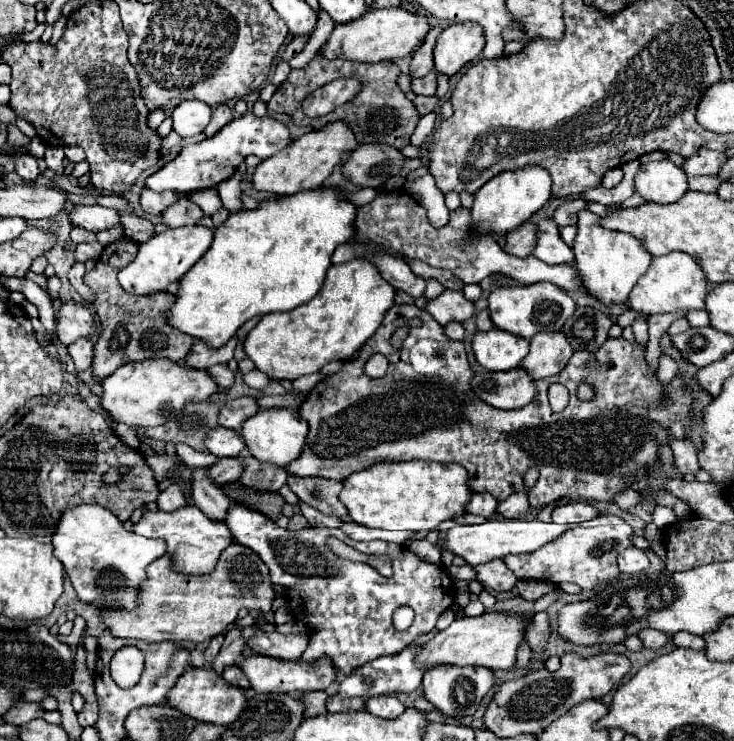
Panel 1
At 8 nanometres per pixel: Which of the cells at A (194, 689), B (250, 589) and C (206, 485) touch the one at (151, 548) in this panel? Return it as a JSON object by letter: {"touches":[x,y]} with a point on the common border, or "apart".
{"A":"apart","B":{"touches":[139,590]},"C":"apart"}

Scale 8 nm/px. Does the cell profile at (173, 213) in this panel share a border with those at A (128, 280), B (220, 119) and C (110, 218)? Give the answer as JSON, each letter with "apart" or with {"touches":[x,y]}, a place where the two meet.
{"A":{"touches":[183,226]},"B":"apart","C":"apart"}

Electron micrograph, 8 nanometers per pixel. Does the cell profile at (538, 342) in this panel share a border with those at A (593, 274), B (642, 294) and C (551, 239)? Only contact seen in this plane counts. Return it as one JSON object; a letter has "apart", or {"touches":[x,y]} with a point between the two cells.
{"A":"apart","B":"apart","C":"apart"}

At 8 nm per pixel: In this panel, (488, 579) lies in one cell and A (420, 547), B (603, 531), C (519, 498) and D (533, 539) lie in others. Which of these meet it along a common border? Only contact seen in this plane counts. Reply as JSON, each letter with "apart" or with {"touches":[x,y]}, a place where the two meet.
{"A":"apart","B":{"touches":[510,569]},"C":"apart","D":{"touches":[488,561]}}

